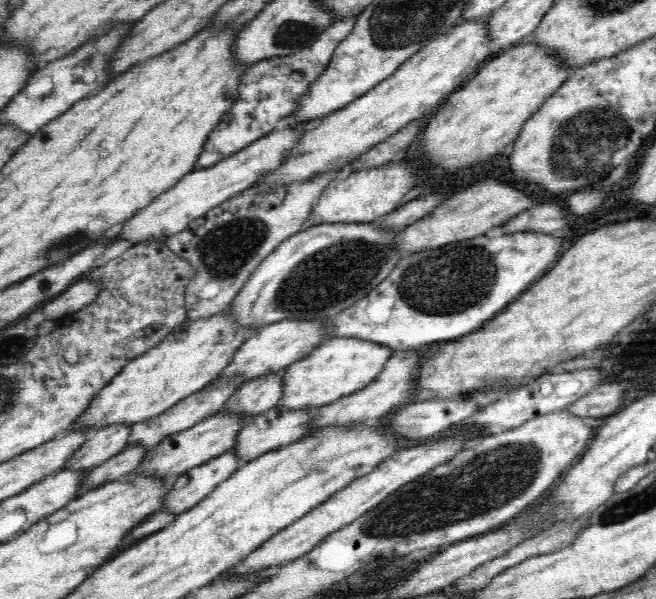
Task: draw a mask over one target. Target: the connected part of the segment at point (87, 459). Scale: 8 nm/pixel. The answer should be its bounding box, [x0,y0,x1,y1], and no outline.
[64,423,131,472]

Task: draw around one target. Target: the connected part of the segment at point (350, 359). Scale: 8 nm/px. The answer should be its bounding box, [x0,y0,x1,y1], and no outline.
[278,337,392,410]

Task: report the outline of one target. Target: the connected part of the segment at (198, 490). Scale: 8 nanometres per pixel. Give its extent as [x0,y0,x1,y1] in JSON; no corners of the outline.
[160,447,241,516]

